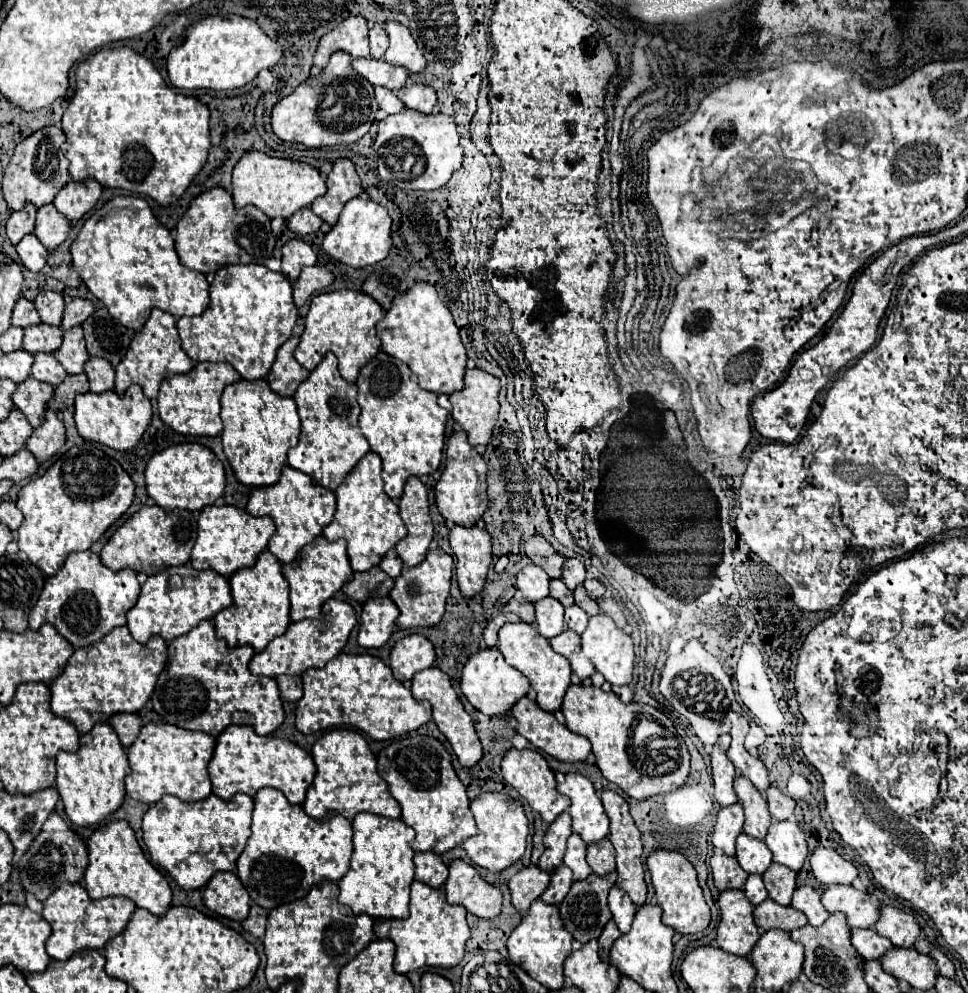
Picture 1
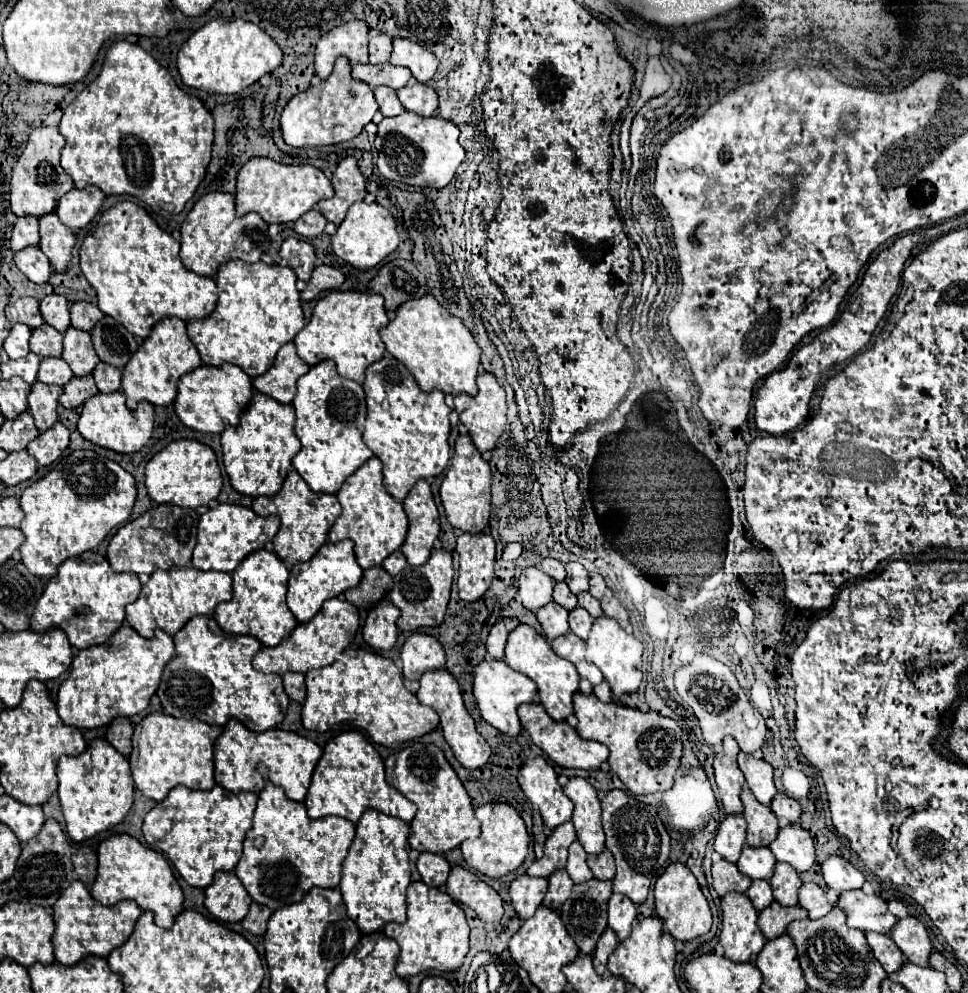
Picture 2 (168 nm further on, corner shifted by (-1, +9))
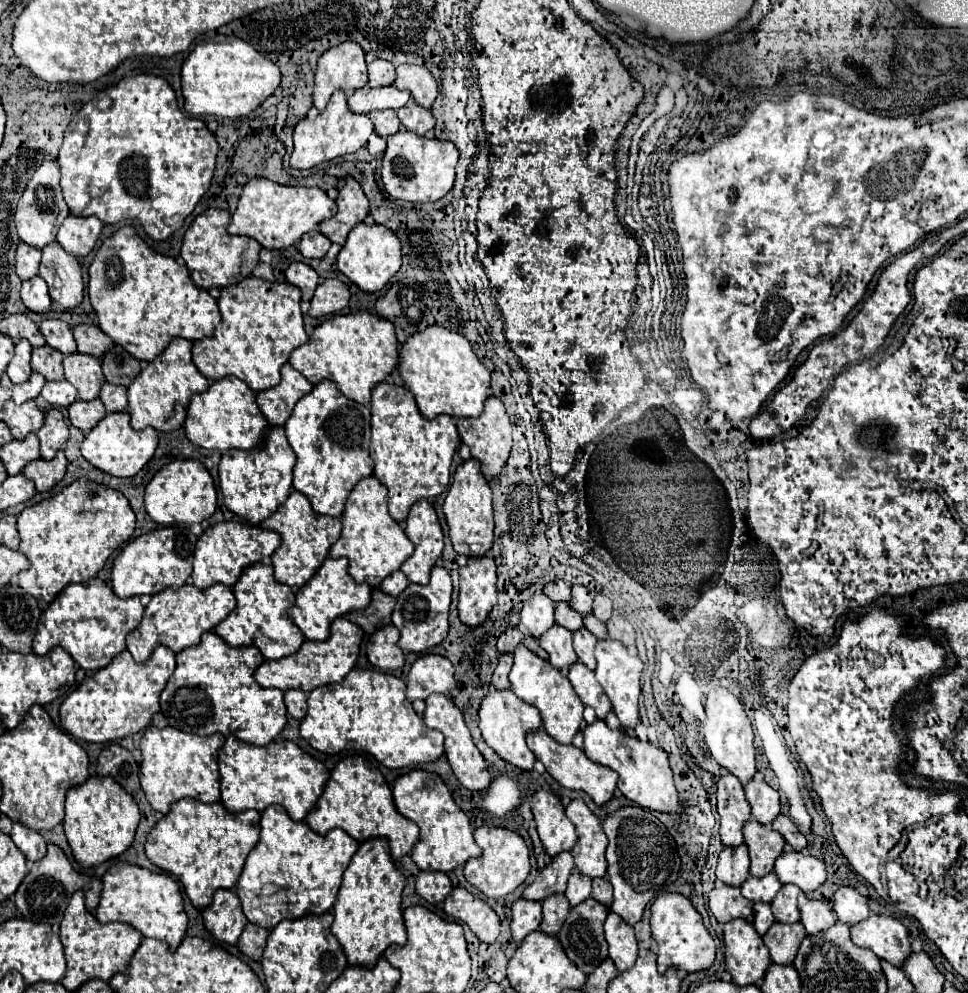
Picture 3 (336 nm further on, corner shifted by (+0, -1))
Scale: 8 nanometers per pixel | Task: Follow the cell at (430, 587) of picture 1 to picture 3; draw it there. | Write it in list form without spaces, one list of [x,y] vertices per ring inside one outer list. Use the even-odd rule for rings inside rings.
[[[433,567],[431,571],[431,581],[427,585],[417,585],[411,583],[407,589],[397,597],[395,609],[393,609],[393,625],[401,631],[399,647],[403,651],[413,651],[413,653],[425,653],[431,647],[439,645],[447,637],[447,617],[449,617],[449,605],[451,605],[451,577],[445,567]]]

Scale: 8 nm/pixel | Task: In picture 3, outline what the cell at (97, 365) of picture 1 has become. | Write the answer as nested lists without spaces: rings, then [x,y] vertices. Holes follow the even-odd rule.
[[[105,381],[103,389],[99,393],[99,399],[103,401],[103,405],[109,413],[123,411],[127,407],[127,389],[123,389],[121,385],[111,385]]]

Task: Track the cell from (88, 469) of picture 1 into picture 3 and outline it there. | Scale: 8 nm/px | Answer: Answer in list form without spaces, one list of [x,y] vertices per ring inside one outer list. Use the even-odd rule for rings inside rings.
[[[77,479],[57,495],[25,507],[17,517],[17,531],[21,535],[19,549],[31,563],[19,573],[19,585],[35,599],[51,603],[69,583],[95,577],[109,555],[129,541],[135,531],[135,513],[117,489],[91,479]]]

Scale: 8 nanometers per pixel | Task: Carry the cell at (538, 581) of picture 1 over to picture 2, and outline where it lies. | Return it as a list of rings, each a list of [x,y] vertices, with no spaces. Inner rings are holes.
[[[528,567],[522,571],[518,581],[518,601],[530,611],[538,611],[552,601],[552,587],[554,581],[548,579],[544,571],[538,567]]]

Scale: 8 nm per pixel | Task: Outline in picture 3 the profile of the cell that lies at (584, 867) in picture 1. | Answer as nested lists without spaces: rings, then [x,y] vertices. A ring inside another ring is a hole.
[[[573,869],[569,883],[567,883],[567,889],[565,889],[565,897],[569,899],[571,907],[579,905],[587,897],[591,897],[591,879],[587,875],[579,873],[577,869]]]

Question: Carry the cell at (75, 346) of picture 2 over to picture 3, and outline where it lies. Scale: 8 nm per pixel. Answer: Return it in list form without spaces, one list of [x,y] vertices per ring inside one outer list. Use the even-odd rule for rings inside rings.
[[[73,353],[63,359],[65,379],[77,389],[79,399],[91,401],[99,397],[99,389],[105,381],[101,373],[101,359],[87,357],[85,353]]]

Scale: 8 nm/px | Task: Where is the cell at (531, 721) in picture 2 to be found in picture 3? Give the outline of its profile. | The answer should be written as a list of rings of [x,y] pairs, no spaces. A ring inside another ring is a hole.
[[[541,729],[527,733],[527,745],[535,753],[535,757],[545,765],[545,769],[551,773],[551,777],[557,779],[563,787],[585,791],[587,795],[591,795],[591,799],[597,805],[603,805],[613,797],[613,789],[615,789],[615,783],[617,783],[617,773],[613,769],[607,769],[605,765],[599,765],[599,763],[591,761],[581,749],[577,749],[573,745],[555,743],[553,737],[549,737]]]

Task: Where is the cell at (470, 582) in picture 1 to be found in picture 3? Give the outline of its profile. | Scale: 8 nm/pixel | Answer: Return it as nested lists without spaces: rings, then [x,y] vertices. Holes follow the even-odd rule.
[[[467,557],[467,563],[459,567],[459,579],[459,619],[475,627],[485,621],[497,601],[495,561],[491,557]]]

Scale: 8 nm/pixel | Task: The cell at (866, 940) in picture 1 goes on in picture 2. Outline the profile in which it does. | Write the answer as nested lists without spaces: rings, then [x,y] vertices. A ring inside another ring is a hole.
[[[870,931],[870,933],[866,933],[866,939],[868,939],[868,945],[872,947],[876,959],[882,963],[882,967],[888,973],[900,971],[900,967],[904,965],[904,955],[888,935],[876,935]]]

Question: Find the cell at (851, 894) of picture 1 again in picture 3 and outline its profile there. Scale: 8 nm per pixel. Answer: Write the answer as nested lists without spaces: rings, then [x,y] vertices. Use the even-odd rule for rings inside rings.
[[[869,915],[867,921],[851,925],[851,941],[897,967],[903,965],[911,951],[907,927],[899,919],[885,915]]]

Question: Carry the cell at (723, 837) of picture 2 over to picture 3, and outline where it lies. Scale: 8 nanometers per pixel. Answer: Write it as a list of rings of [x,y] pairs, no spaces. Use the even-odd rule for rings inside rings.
[[[745,843],[739,847],[725,847],[719,853],[717,877],[727,885],[737,887],[749,877],[749,855]]]

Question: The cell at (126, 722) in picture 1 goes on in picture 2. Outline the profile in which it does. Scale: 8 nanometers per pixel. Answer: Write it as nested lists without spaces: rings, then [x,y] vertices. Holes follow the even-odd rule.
[[[114,719],[112,725],[110,725],[110,729],[108,729],[108,733],[106,733],[106,741],[118,753],[122,753],[124,757],[128,757],[130,751],[132,751],[132,743],[130,743],[132,733],[134,731],[132,731],[132,725],[128,723],[128,719]]]

